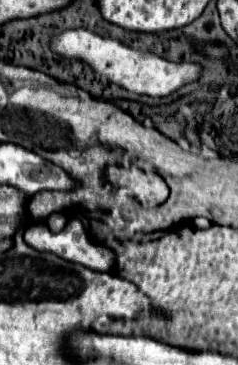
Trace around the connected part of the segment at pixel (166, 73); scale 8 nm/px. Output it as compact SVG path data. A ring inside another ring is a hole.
M66 29L50 39L50 49L64 59L78 59L96 71L102 81L114 83L130 93L148 95L148 97L168 97L180 87L194 83L202 77L202 65L190 61L168 61L150 51L136 51L112 37L100 37L88 29Z

